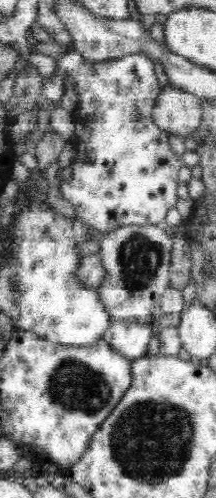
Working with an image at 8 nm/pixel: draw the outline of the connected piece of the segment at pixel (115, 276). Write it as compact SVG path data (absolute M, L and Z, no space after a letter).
M125 225L119 229L110 230L109 233L101 233L93 228L89 233L89 239L99 241L102 267L105 268L105 278L94 290L98 300L109 312L109 319L123 321L125 323L146 321L151 315L156 316L161 307L161 299L165 291L170 287L170 259L174 240L169 236L170 230L162 225Z

